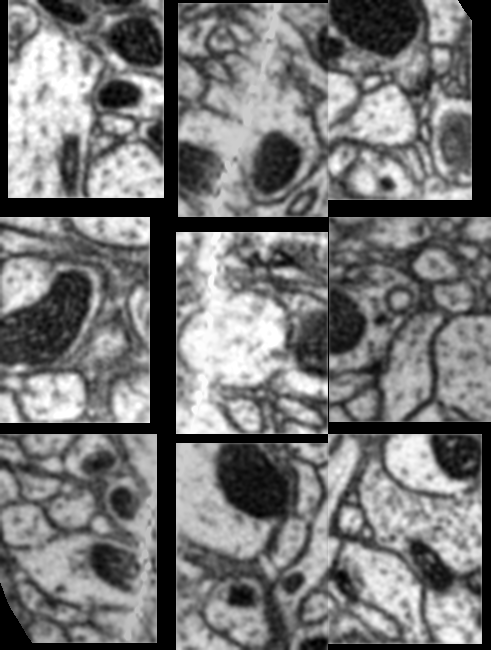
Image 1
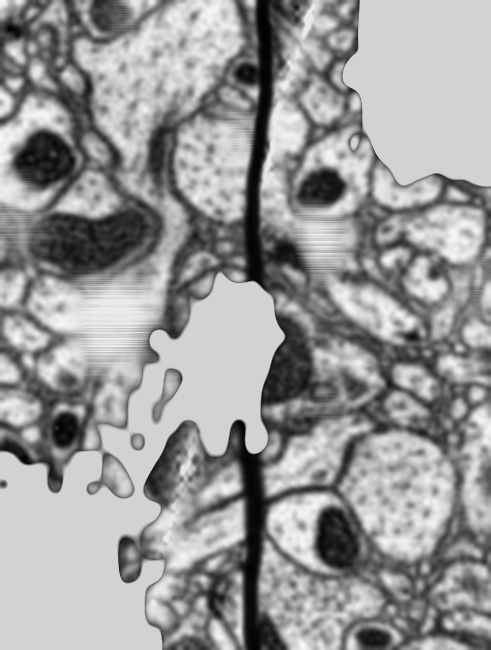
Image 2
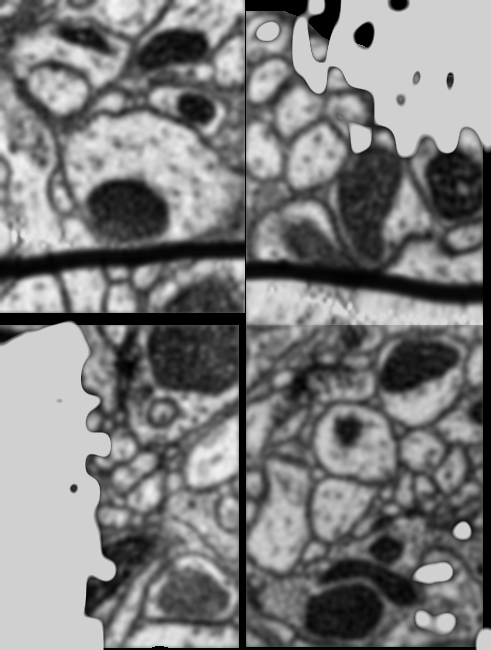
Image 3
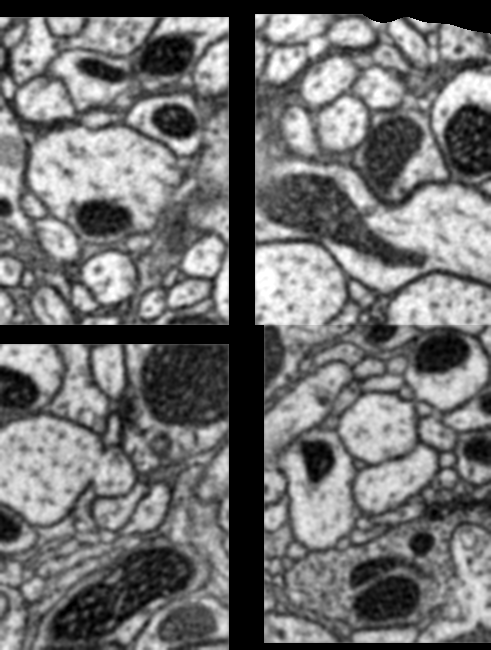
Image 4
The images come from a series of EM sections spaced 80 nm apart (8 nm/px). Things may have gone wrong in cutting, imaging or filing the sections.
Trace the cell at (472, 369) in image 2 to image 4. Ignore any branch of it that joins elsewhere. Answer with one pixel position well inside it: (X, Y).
(150, 511)

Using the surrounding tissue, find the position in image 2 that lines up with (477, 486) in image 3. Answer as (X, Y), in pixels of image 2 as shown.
(343, 46)

